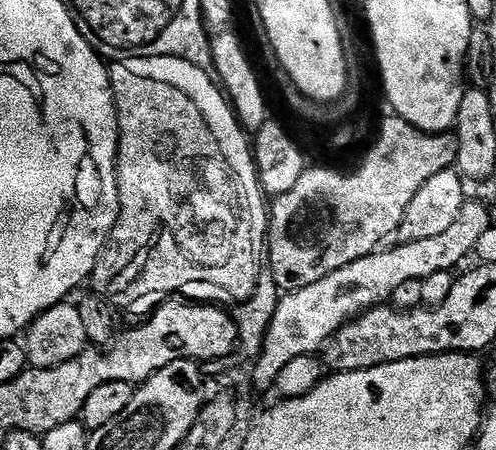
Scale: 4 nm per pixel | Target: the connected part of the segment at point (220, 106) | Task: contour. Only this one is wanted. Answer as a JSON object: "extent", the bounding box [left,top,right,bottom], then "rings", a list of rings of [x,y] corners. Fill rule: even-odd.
{"extent":[91,58,270,308],"rings":[[[136,58],[126,62],[113,62],[109,66],[109,79],[113,85],[113,99],[117,104],[117,126],[121,129],[119,155],[117,157],[117,187],[121,201],[121,214],[117,217],[117,226],[106,246],[101,259],[93,270],[91,286],[106,302],[112,302],[117,308],[133,308],[137,298],[145,298],[145,294],[162,296],[179,296],[179,288],[188,288],[197,284],[199,288],[210,291],[222,290],[234,298],[234,303],[248,301],[256,292],[256,284],[260,278],[262,267],[267,262],[267,235],[269,233],[270,211],[267,209],[267,198],[263,193],[261,175],[257,172],[254,151],[228,97],[222,87],[212,77],[195,64],[182,58]],[[185,90],[197,90],[197,102]]]}

